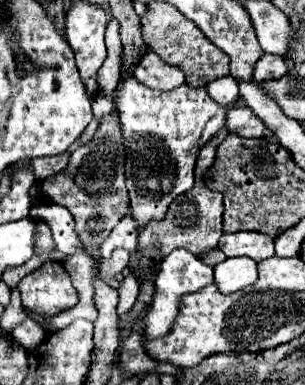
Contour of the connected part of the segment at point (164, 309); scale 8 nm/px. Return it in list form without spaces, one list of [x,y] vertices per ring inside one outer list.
[[[173,250],[161,264],[159,264],[159,274],[155,278],[155,286],[157,286],[157,298],[153,300],[151,310],[147,312],[147,326],[145,326],[145,334],[149,334],[149,338],[159,338],[161,334],[165,334],[165,330],[169,330],[169,326],[173,324],[173,318],[177,316],[177,302],[181,294],[191,294],[193,290],[201,290],[203,286],[207,286],[213,280],[213,268],[205,266],[197,256],[189,254],[187,250]]]

